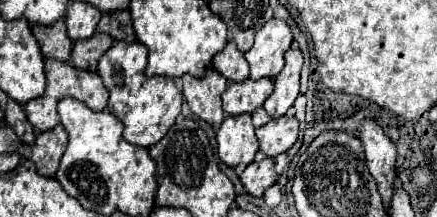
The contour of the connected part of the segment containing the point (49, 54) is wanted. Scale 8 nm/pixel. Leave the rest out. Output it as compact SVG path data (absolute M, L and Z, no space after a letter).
M59 20L51 26L33 26L33 36L37 38L45 58L69 62L73 42L67 38L67 30L65 30L63 20Z

